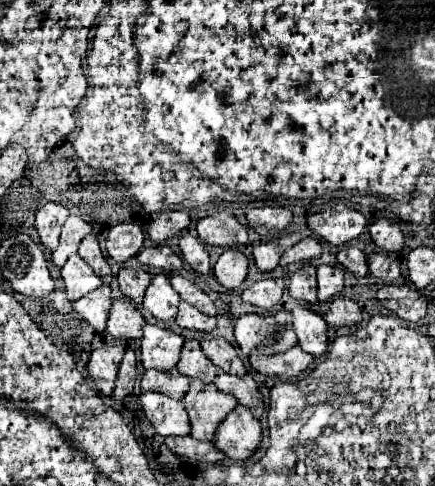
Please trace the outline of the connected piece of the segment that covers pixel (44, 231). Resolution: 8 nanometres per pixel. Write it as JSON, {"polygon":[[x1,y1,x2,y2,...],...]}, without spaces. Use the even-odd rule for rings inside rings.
{"polygon":[[46,203,38,213,36,213,36,231,40,235,42,245,48,251,54,251,58,247,58,237,60,237,60,229,64,225,64,221,68,219,70,211,64,205,58,203]]}

